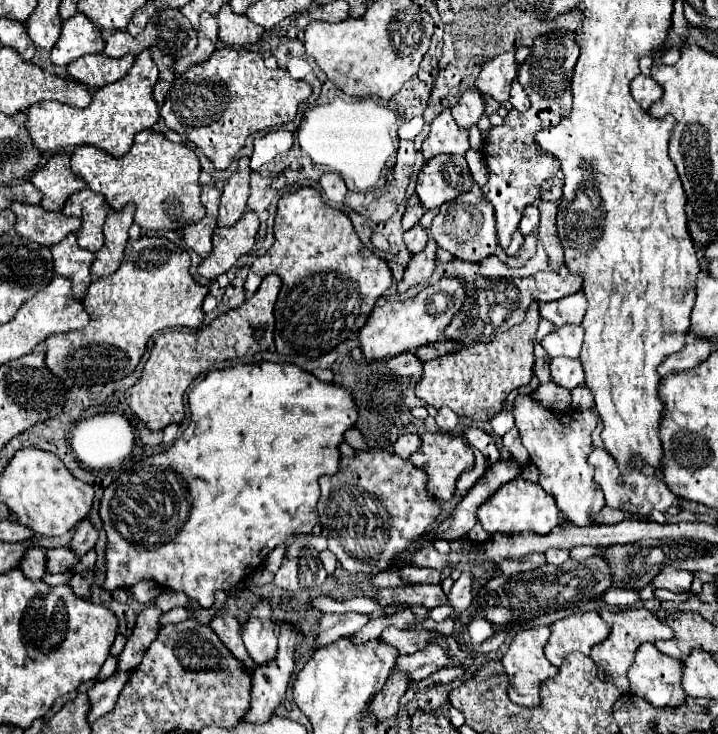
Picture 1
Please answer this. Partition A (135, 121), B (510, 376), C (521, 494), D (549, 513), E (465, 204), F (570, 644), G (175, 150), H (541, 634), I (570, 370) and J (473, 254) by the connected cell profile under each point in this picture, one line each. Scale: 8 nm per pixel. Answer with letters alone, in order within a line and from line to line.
A
B
C D
E J
F
G
H
I

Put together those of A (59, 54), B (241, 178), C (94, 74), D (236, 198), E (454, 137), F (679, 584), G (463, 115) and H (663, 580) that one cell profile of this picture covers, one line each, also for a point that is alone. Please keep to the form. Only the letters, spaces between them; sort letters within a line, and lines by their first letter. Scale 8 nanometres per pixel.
A
B D
C
E
F H
G

